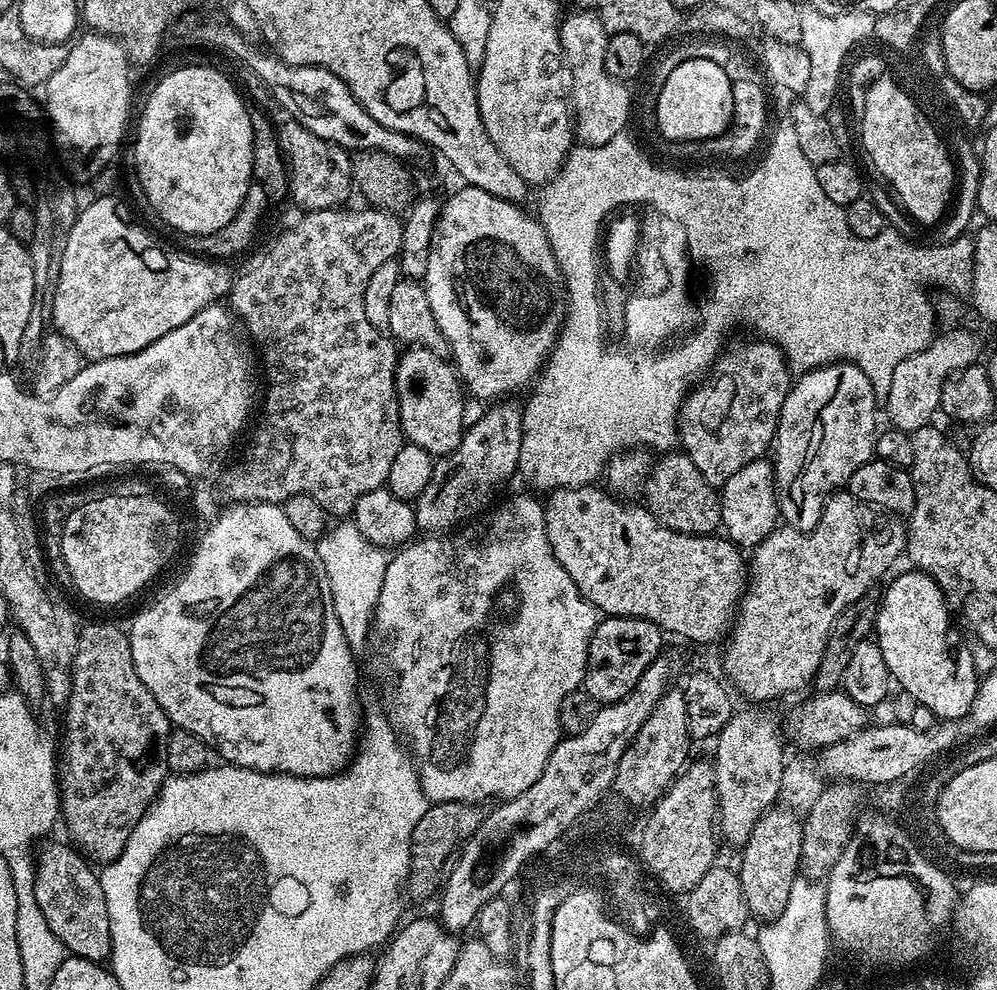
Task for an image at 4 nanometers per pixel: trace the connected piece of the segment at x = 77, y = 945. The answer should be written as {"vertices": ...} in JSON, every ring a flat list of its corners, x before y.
{"vertices":[[71,843,68,844,48,844,44,853,34,860,37,902,50,930,71,955,104,962,112,955,112,931,106,894,100,885,97,869,92,869,87,864,89,861]]}

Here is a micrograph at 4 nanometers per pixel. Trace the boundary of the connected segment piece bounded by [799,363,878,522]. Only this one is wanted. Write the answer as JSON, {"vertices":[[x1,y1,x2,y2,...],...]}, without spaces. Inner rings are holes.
{"vertices":[[852,363,848,372,844,372,844,380,840,380,840,392,836,392,836,400,828,404,828,424,824,424,824,440,818,443,820,452,815,451,807,458,812,461,812,468,802,468,800,475,800,496,804,499,804,505,800,512,808,519,808,522,815,522,820,519,824,509,824,501,829,496,841,491,866,461,873,459,877,449,876,438,878,435,878,414,876,404,878,397,874,394,874,386,870,378,863,370,856,372,859,366],[836,420,868,420,868,424,836,424]]}

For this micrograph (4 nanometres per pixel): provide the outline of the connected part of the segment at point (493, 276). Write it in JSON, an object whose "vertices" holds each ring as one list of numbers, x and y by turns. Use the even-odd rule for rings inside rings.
{"vertices":[[500,199,498,201,498,210,492,212,488,210,484,216,476,216,472,220,472,224,468,224,468,220,460,220,460,224,464,224,462,228,458,228,456,232,448,232,448,236,444,236,446,244,444,244,444,252,440,252,440,260,436,260,436,256,430,254,430,266,428,273,422,278,426,285,428,293,428,301,430,302,431,314,434,316,436,328,444,336,445,341,452,344,452,356,454,367,458,373,459,379,463,381,473,397,487,398,492,395,498,398,502,392,512,392,515,388,520,388,523,384,531,385,537,379,538,373,545,367,546,361,552,355,553,348,560,334,563,323,563,311,554,308,554,298,563,293,563,279,558,261,555,258,551,240,548,238,547,229,540,225,528,215,524,214,517,205]]}

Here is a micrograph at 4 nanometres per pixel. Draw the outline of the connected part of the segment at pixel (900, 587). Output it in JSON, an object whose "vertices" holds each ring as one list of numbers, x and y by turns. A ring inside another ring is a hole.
{"vertices":[[907,570,896,576,888,584,888,589,878,600,874,621,874,639,880,645,882,658,886,666,892,670,896,666,896,644,908,644,904,648,904,688,913,696,916,704,926,706,934,715,944,722,963,721,972,709,978,687,978,673,973,649,964,645,964,640,952,629,948,621,950,609,940,587,919,570]]}

